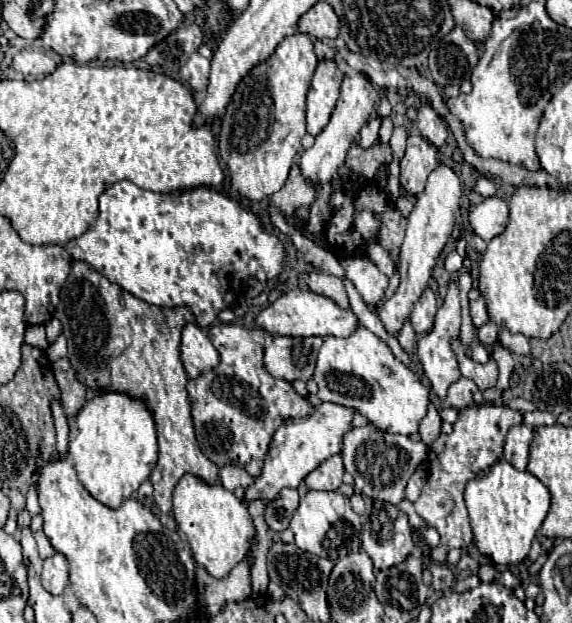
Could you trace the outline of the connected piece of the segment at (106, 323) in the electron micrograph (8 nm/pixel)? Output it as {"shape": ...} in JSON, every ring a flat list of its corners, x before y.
{"shape":[[73,261,71,273,61,289,61,301,57,305,55,317,63,325,63,335,69,345,69,361,75,371,75,377,87,387,91,393,123,393,131,395,135,399,145,401,147,409,153,415,155,429,157,429,157,441,159,441,159,461,151,473,151,483,153,483,153,497,155,505,159,507,161,513,167,517,171,515,171,497,177,481,185,475,191,473,203,483,219,483,219,469,201,453,199,443,193,433,193,423,191,423,191,403,185,391,185,385,189,381,183,363,181,363,181,353,179,353,179,343,181,343,181,329,195,321,195,315,189,307,171,307,171,309,161,309,153,307,127,291,123,291,119,285,113,285,107,277,101,273,93,271,87,263,83,261]]}

